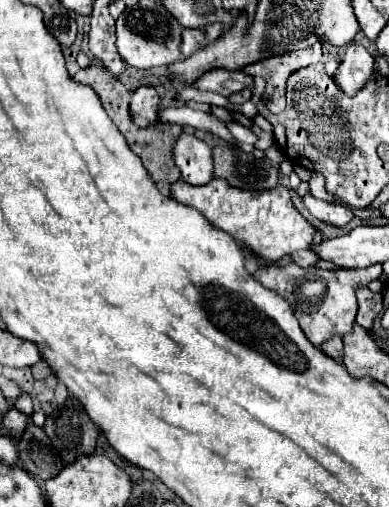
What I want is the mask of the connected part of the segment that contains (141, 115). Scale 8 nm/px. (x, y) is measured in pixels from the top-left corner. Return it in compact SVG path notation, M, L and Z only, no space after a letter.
M143 85L131 93L131 119L139 127L149 127L159 121L159 95L155 87Z

